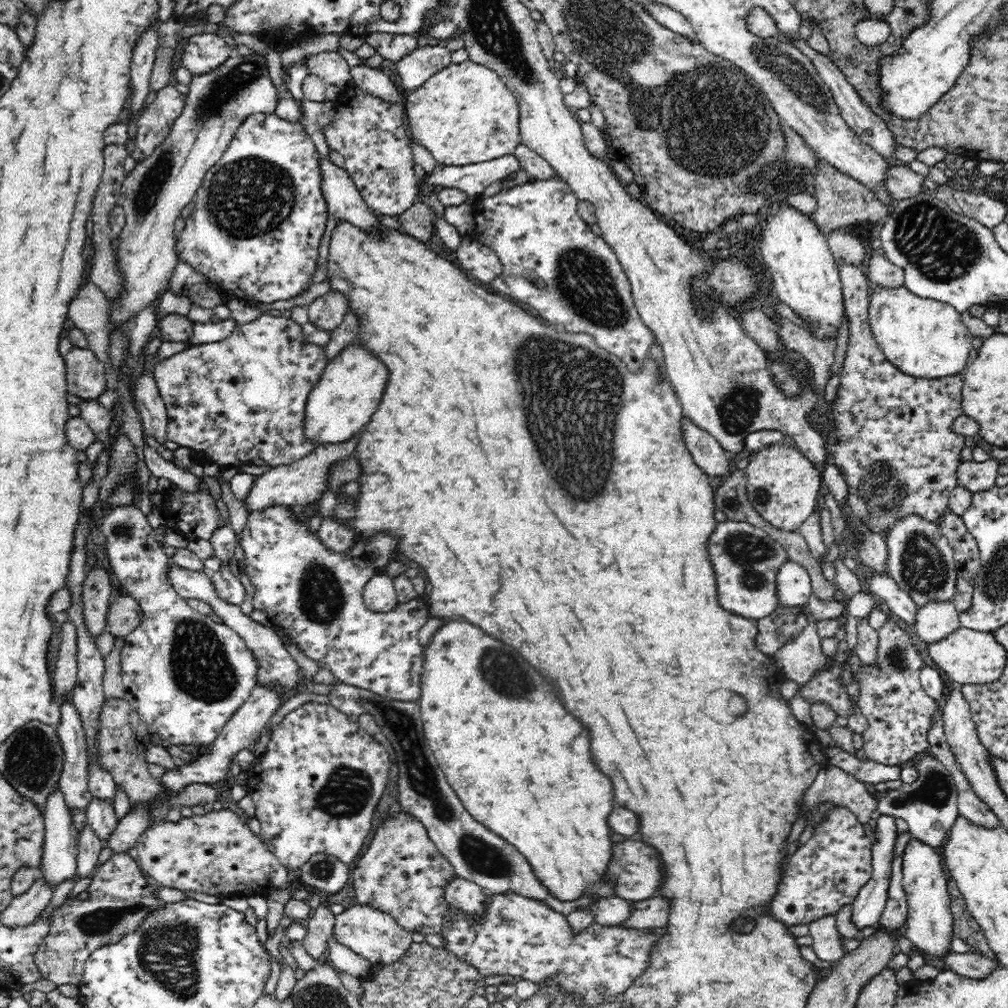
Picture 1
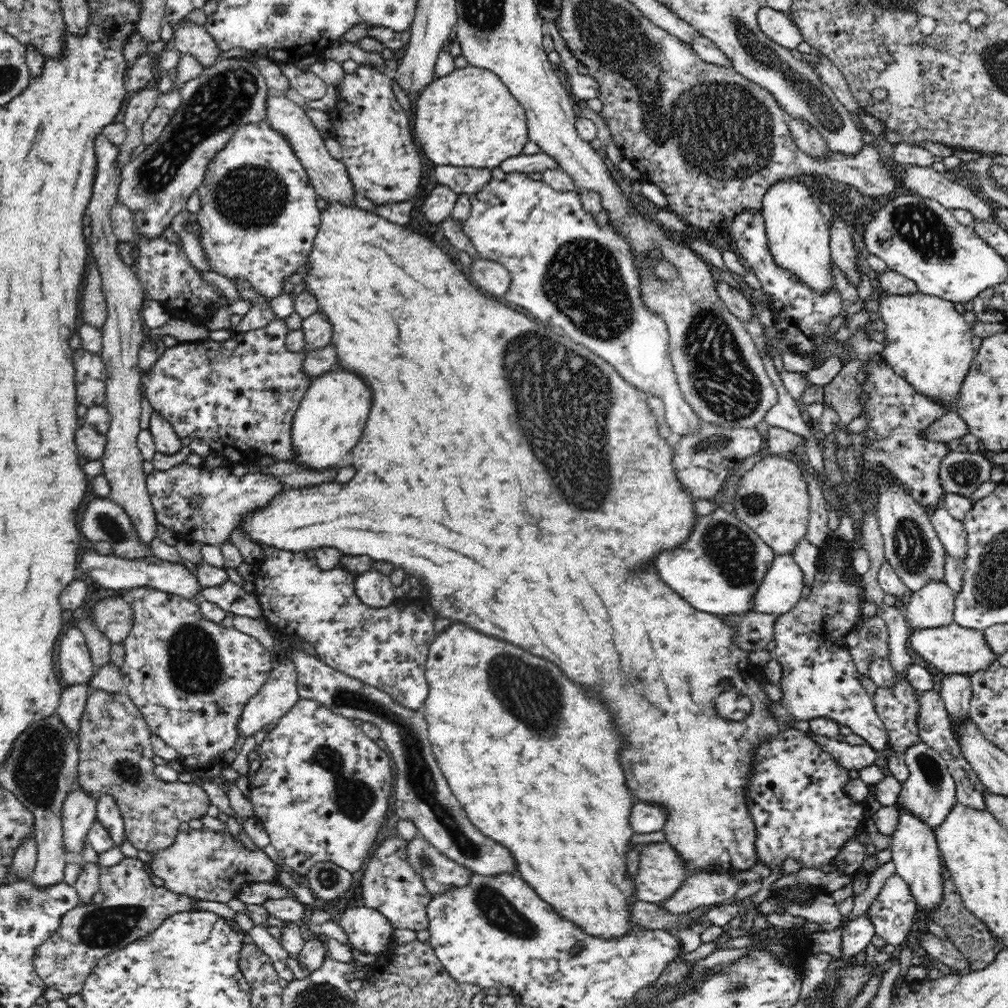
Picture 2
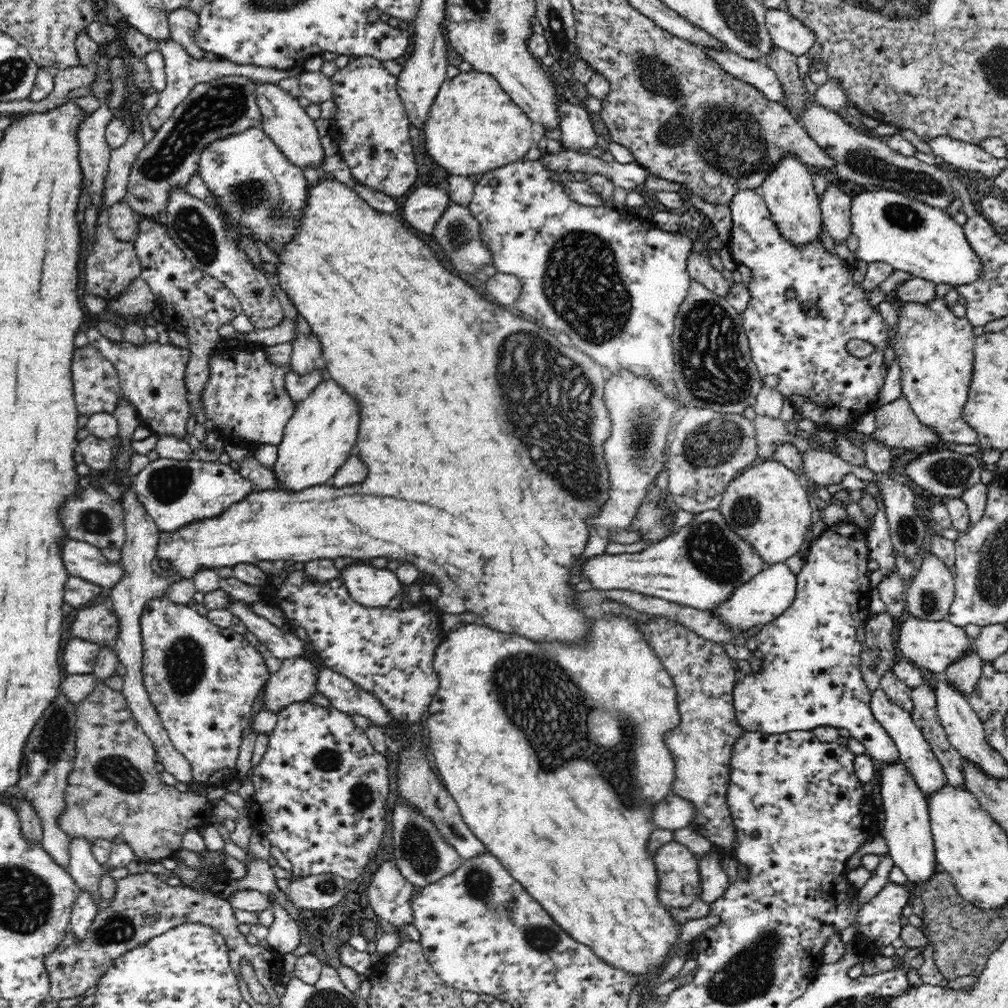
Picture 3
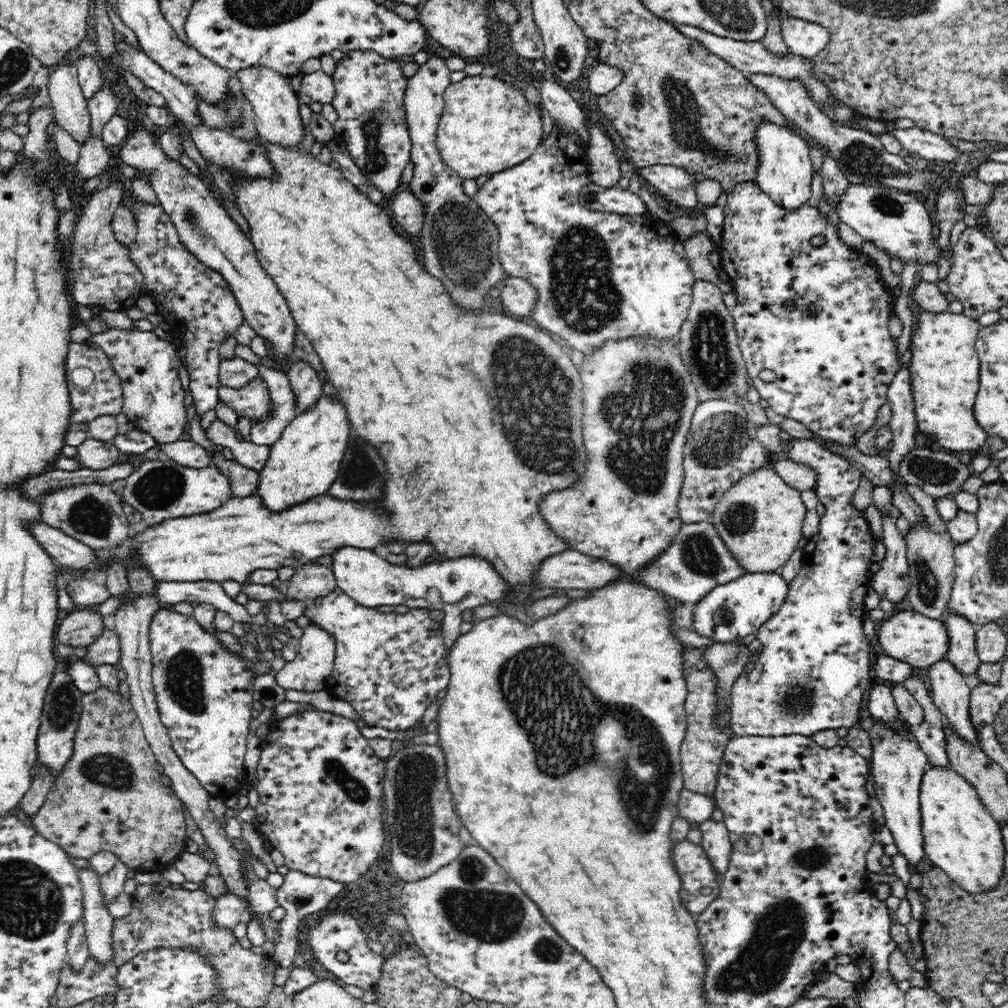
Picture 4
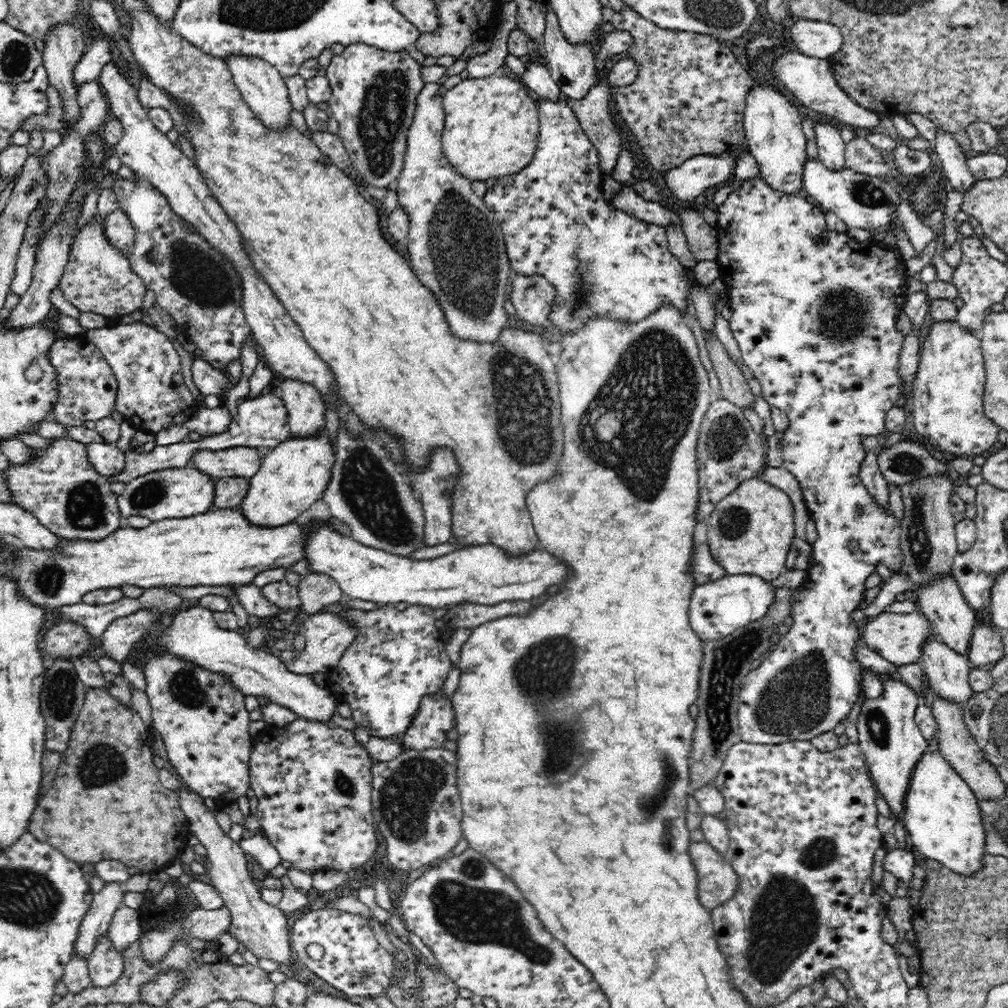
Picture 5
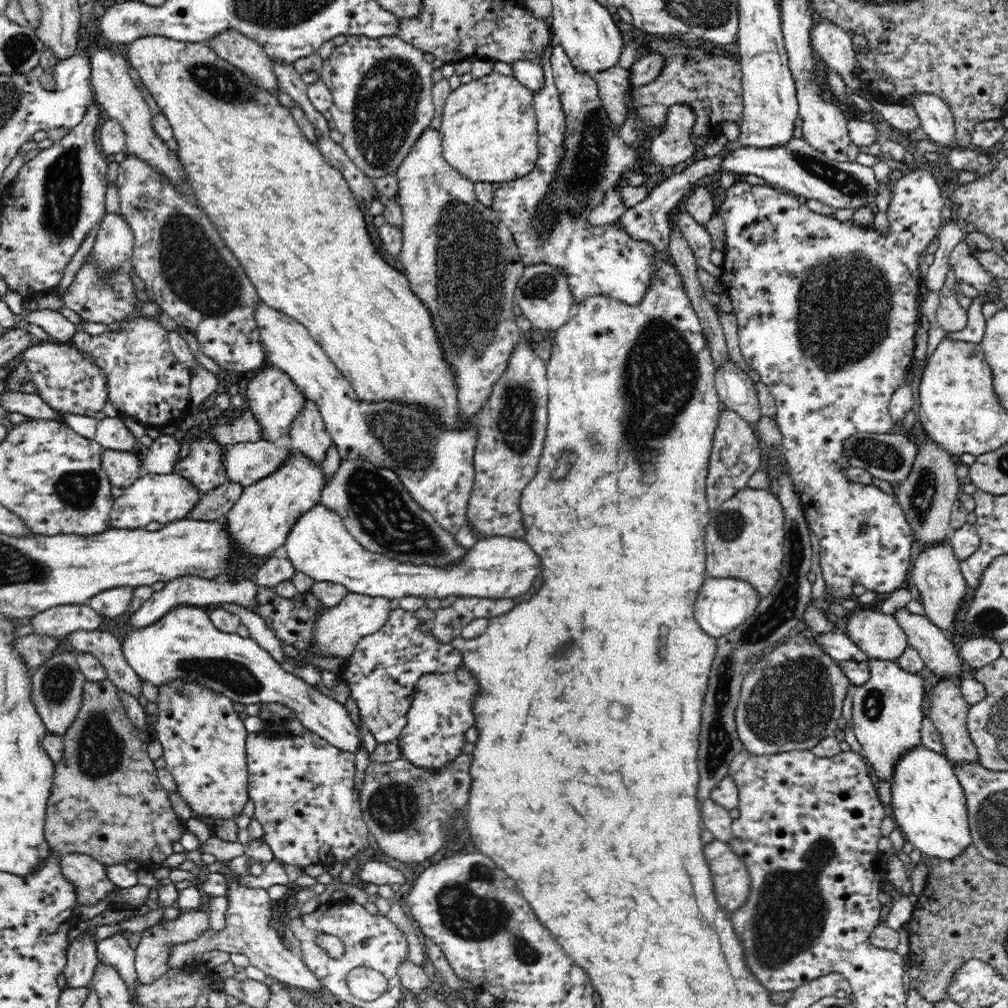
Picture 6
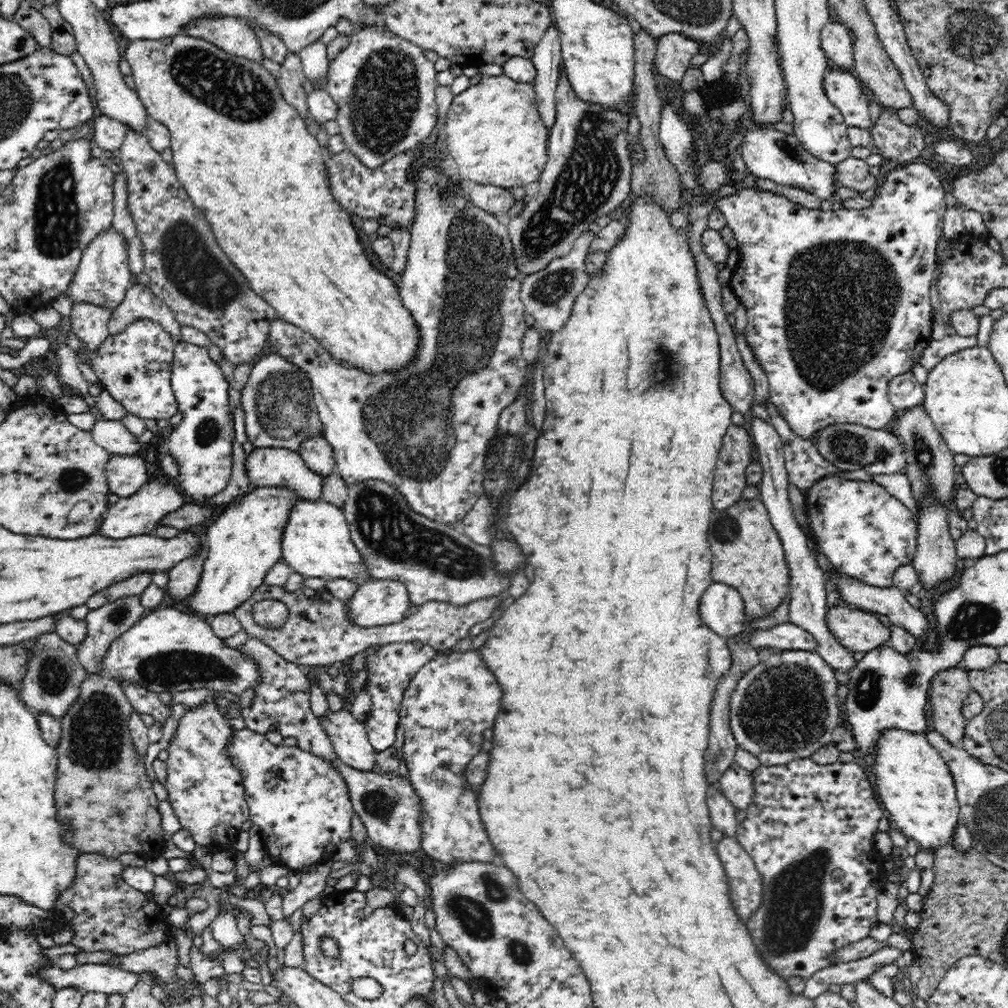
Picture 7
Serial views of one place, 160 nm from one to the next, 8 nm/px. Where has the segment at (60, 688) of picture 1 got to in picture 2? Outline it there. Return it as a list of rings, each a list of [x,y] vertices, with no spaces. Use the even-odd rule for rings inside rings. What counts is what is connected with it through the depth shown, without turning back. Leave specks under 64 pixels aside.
[[[68,629],[60,638],[59,661],[62,680],[68,684],[88,682],[96,671],[87,647],[85,634],[80,629]]]

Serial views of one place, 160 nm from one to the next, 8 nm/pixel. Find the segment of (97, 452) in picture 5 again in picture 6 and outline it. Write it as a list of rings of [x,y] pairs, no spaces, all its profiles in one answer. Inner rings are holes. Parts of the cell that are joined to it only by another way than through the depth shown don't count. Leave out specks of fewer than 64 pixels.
[[[104,449],[102,456],[102,469],[107,473],[112,487],[128,489],[143,475],[142,464],[134,451],[122,452]]]

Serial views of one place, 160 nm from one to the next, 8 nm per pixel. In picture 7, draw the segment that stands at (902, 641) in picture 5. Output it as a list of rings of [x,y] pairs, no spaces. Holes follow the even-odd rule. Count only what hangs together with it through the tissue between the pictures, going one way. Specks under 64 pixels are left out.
[[[850,605],[828,606],[825,620],[836,640],[852,652],[868,652],[890,638],[890,631],[882,625],[878,614]]]

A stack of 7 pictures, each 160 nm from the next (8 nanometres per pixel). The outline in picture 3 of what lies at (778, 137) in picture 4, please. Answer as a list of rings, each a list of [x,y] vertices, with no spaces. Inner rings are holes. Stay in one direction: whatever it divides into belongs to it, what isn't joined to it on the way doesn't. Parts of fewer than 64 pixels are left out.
[[[786,152],[776,168],[766,176],[764,182],[755,189],[764,197],[780,235],[792,244],[808,244],[820,239],[820,227],[823,222],[820,210],[820,197],[816,192],[813,175],[815,170],[806,164],[795,152]]]

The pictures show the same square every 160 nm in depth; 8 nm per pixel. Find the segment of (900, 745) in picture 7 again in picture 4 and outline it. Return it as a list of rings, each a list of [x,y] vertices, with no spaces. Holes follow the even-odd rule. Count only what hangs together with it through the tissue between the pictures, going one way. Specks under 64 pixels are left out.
[[[929,766],[922,776],[920,792],[922,847],[936,867],[940,867],[966,893],[986,892],[1003,875],[1004,843],[1000,827],[982,804],[977,790],[952,767]]]

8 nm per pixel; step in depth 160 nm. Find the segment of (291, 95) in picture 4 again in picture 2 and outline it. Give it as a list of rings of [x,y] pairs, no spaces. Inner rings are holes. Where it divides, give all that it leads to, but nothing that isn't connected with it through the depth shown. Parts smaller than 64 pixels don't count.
[[[268,96],[266,100],[266,120],[268,125],[279,132],[290,143],[294,155],[298,157],[304,170],[308,173],[309,179],[315,188],[321,203],[341,202],[342,204],[354,203],[354,191],[352,181],[344,163],[334,159],[324,145],[323,136],[307,115],[304,107],[294,104],[286,96]]]

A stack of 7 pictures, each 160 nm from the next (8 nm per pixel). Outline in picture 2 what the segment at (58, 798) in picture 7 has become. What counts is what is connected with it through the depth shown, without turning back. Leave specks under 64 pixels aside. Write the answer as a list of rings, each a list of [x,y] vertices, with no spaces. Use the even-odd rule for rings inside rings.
[[[92,690],[82,713],[76,734],[79,750],[77,788],[92,795],[96,804],[101,796],[112,796],[123,816],[126,839],[132,846],[154,856],[174,844],[182,822],[206,816],[211,802],[202,787],[193,782],[164,782],[153,773],[152,732],[125,691]]]

